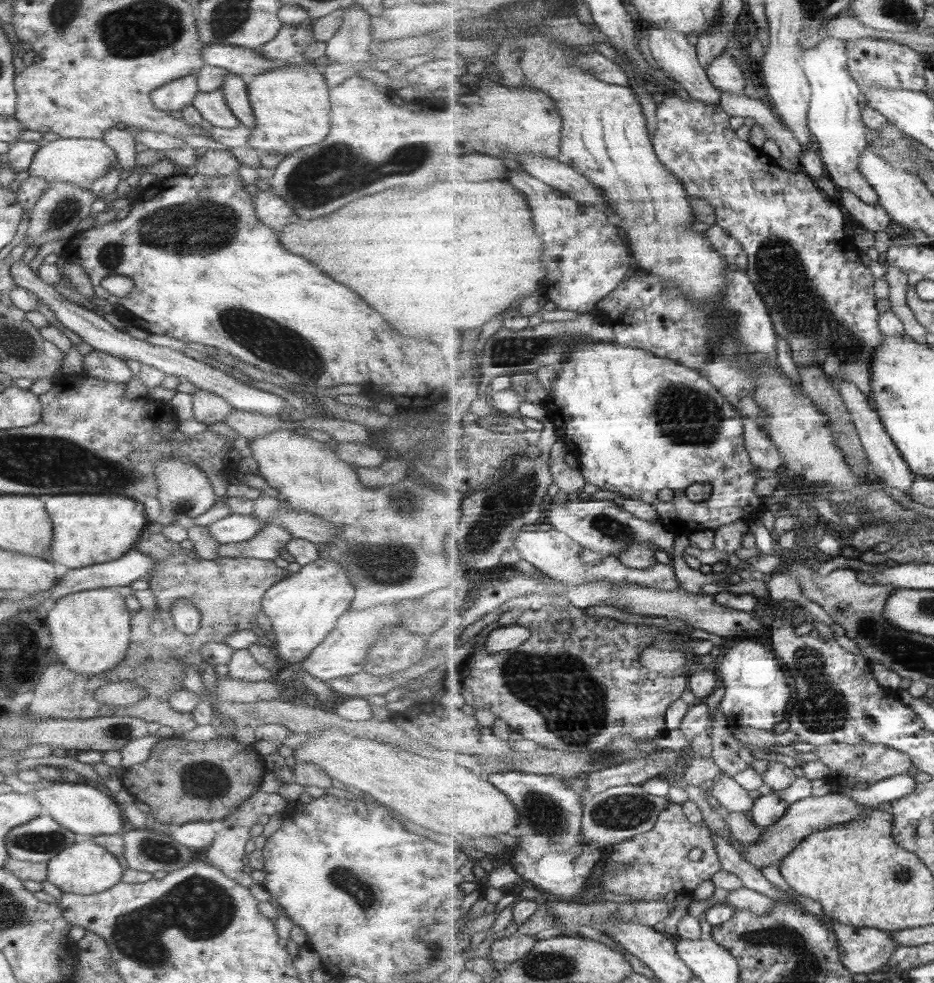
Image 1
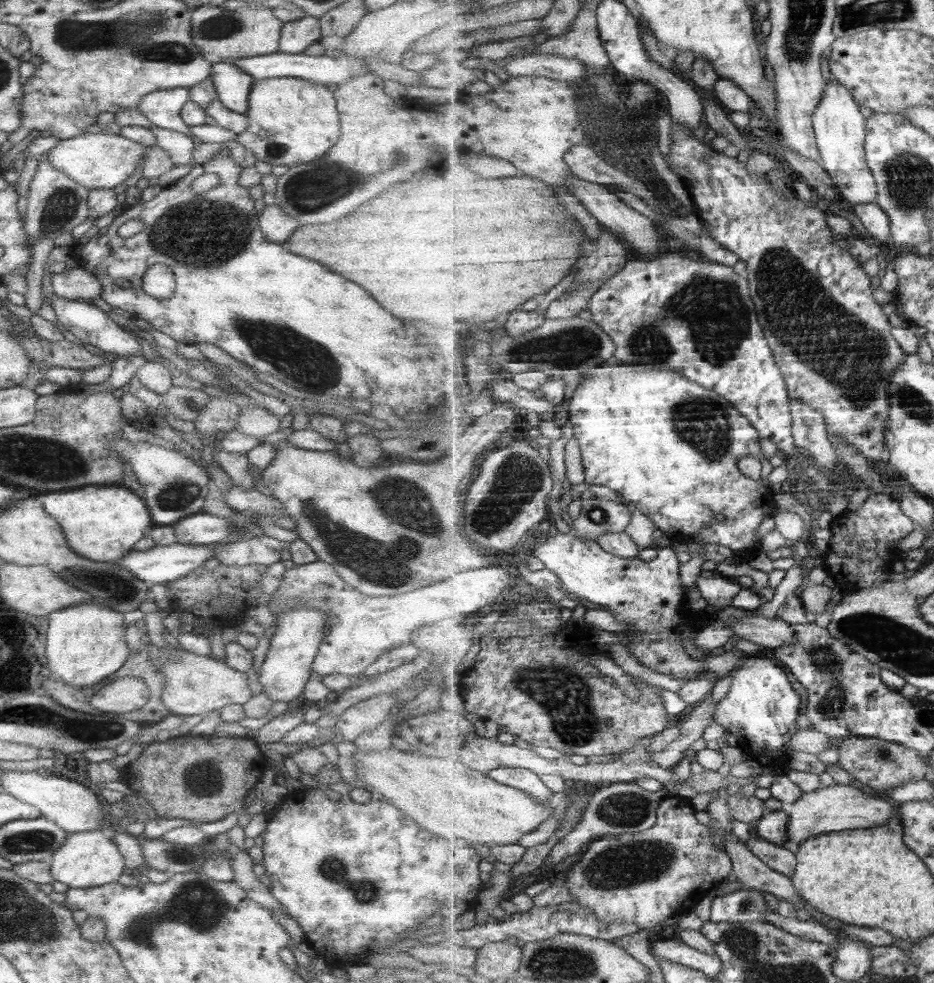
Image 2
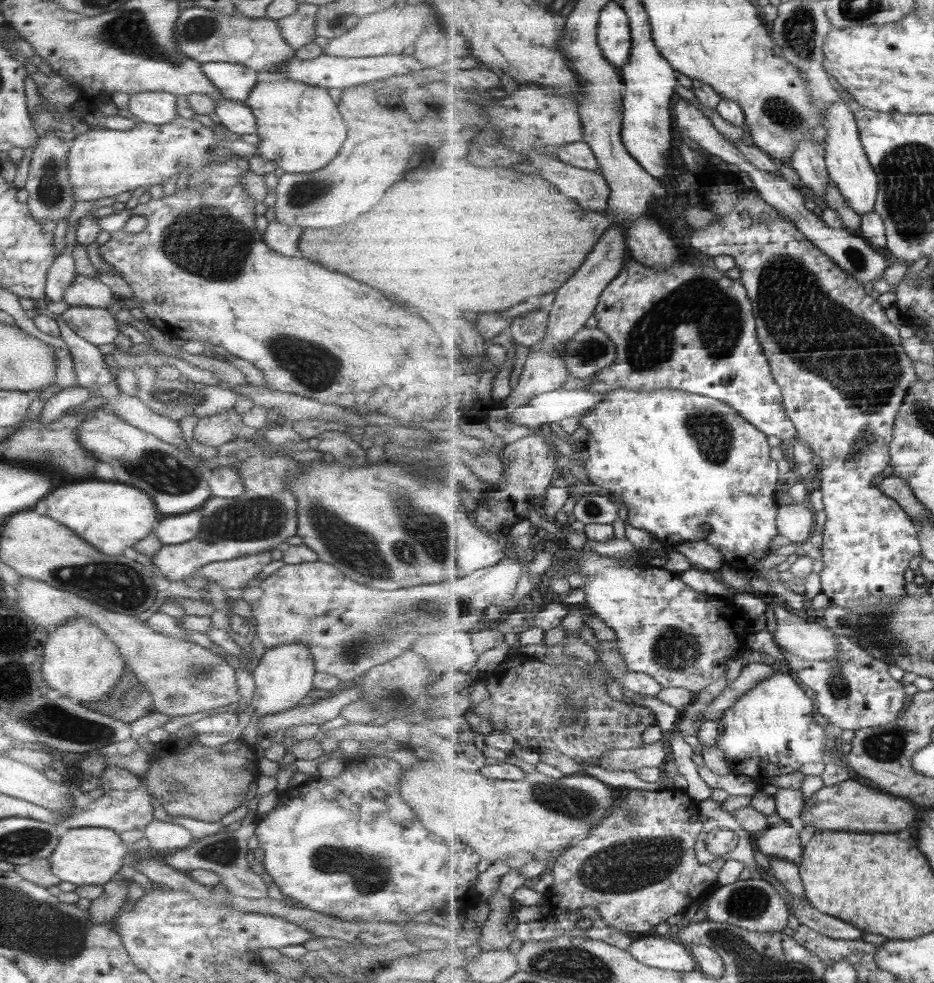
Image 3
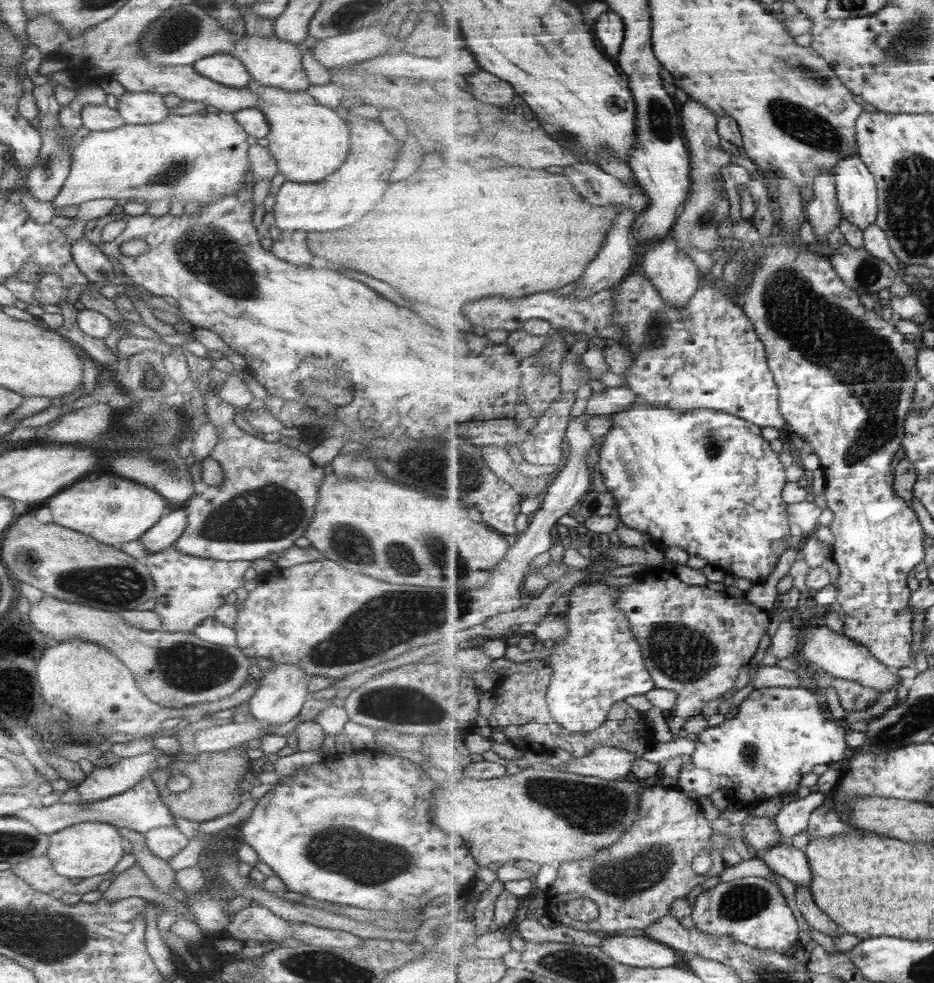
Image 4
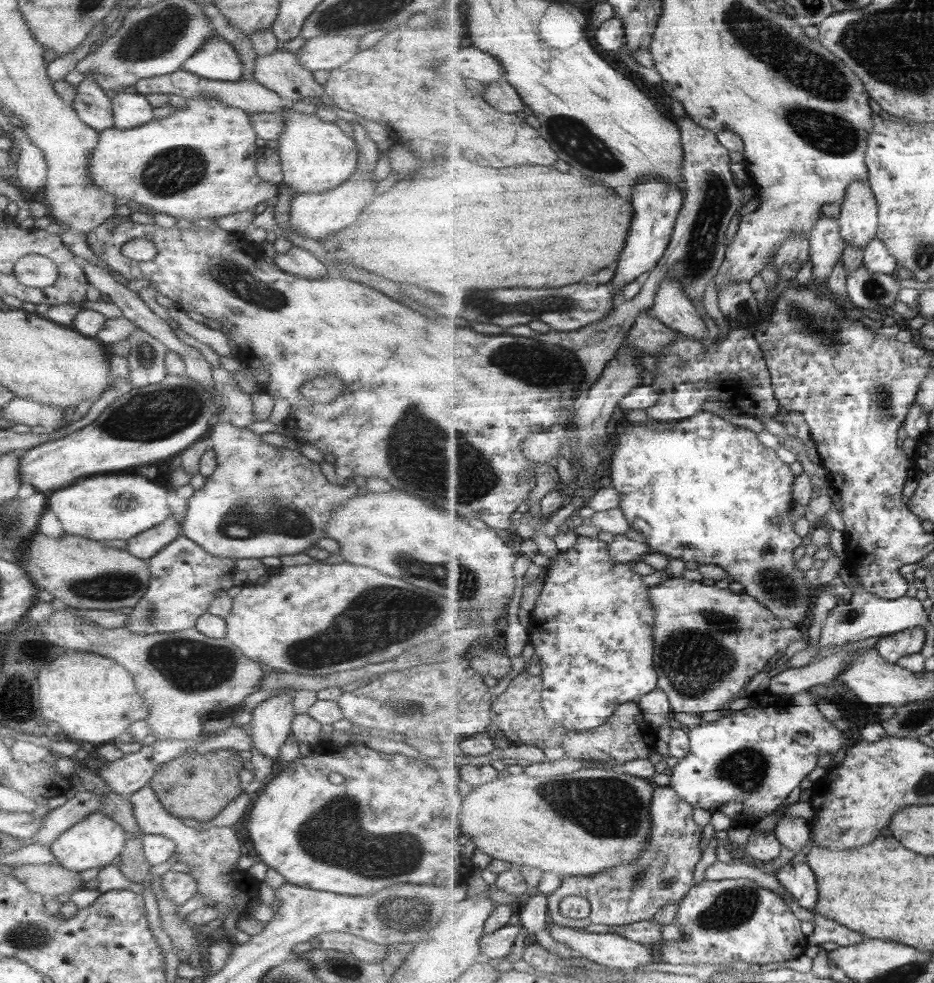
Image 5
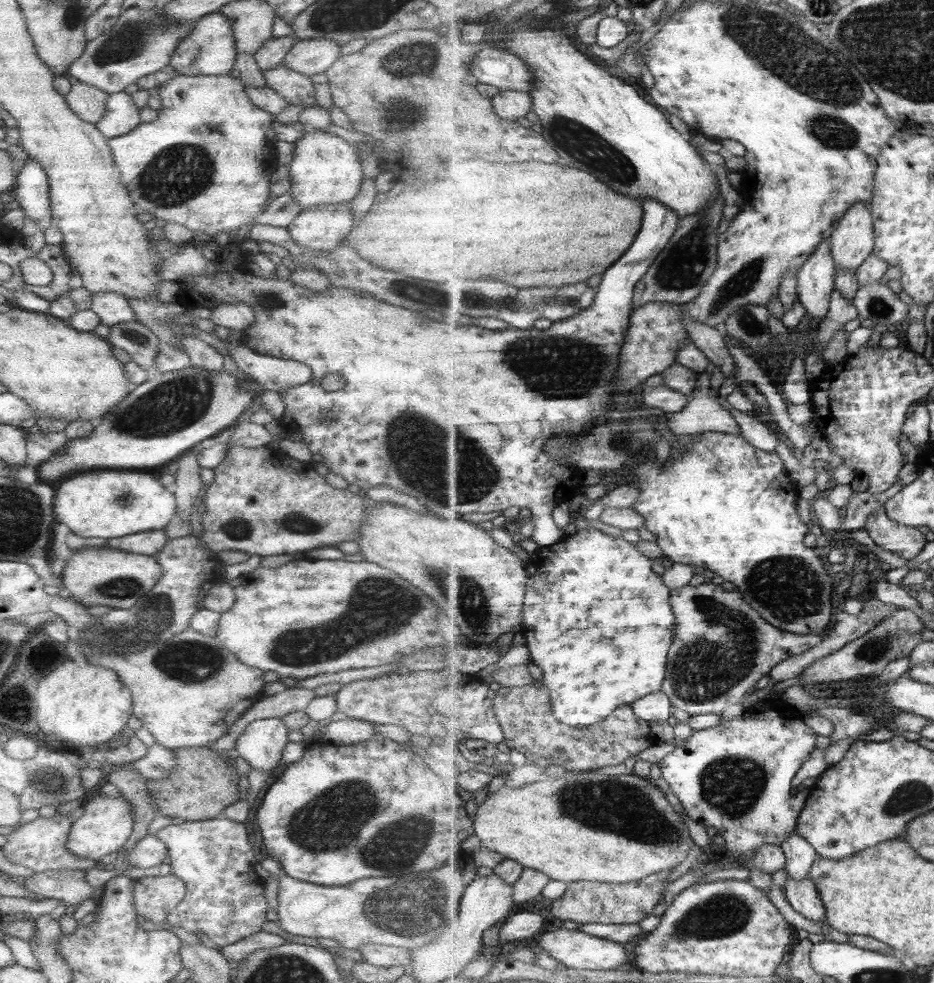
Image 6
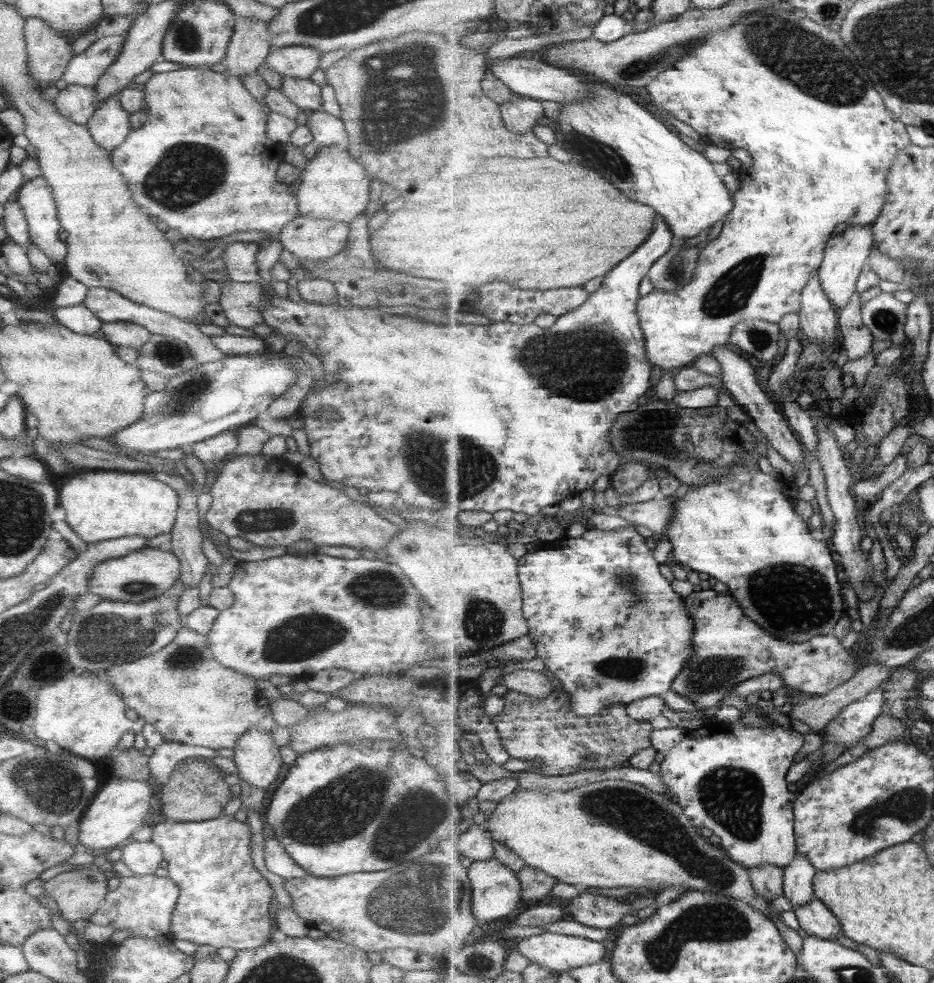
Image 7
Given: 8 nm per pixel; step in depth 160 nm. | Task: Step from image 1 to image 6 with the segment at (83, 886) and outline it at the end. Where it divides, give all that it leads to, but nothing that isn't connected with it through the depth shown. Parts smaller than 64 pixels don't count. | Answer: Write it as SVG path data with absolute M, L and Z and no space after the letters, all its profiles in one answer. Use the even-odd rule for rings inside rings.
M97 795L85 801L74 818L67 834L65 848L82 859L100 860L125 844L131 835L133 821L134 810L124 798Z

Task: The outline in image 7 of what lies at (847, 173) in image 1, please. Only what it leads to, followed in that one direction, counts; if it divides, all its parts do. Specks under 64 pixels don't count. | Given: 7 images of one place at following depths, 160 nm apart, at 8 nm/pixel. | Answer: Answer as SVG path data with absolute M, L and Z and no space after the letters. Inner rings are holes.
M863 224L848 227L829 240L824 263L819 270L819 279L823 281L823 290L827 298L832 300L838 312L847 306L853 295L859 291L857 282L860 280L860 275L868 269L868 258L874 248L874 243L872 226L863 226Z

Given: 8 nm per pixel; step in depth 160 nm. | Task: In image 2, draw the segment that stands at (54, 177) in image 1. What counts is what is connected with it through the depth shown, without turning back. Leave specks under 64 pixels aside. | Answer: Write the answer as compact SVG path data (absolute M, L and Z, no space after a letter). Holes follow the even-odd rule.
M81 132L73 138L60 140L51 150L45 152L53 168L66 174L75 184L88 191L94 188L109 190L119 186L127 176L131 176L137 166L142 166L144 152L151 146L143 146L119 134Z

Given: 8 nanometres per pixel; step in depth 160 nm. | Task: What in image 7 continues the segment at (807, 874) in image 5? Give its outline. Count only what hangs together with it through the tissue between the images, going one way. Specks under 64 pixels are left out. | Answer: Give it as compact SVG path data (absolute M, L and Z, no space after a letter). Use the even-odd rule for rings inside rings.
M814 897L809 904L795 906L793 911L797 916L800 928L808 936L833 941L838 934L843 933L841 921L823 900Z

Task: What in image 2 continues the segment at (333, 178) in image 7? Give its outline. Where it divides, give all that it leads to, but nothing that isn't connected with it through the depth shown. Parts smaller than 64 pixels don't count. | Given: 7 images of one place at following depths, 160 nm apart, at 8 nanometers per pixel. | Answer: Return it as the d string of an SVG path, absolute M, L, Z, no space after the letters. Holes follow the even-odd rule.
M293 77L254 80L247 99L245 130L236 140L259 162L295 166L321 158L338 139L340 124L330 88Z

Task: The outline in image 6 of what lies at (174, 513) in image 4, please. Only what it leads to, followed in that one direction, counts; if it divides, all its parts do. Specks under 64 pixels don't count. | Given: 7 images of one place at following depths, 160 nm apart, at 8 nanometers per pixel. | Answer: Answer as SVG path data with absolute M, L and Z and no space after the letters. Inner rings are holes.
M151 530L147 532L138 532L132 535L125 535L125 536L120 536L117 539L107 539L106 546L101 546L101 547L106 547L106 548L113 548L115 550L123 551L123 552L128 552L128 553L133 553L133 554L138 554L138 555L151 555L153 556L154 553L160 550L160 548L165 544L165 541L167 540L167 537L163 533L162 530Z

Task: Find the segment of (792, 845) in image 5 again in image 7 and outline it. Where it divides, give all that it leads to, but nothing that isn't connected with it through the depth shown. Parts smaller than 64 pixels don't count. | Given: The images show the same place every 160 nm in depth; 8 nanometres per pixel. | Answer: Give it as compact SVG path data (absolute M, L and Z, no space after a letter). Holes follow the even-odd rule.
M798 854L784 869L784 896L795 906L809 904L814 899L814 876L818 870L806 856Z

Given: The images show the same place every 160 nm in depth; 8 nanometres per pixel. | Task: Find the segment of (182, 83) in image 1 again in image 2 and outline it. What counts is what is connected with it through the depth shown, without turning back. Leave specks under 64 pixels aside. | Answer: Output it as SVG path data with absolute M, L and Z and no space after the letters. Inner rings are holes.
M187 88L157 90L142 96L136 109L139 110L153 126L190 135L189 127L181 120L182 104L188 99Z

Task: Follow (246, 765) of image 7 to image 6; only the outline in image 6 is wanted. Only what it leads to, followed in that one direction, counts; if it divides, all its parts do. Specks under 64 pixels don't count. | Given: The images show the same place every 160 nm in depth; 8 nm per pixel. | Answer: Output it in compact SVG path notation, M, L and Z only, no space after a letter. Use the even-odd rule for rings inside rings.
M280 719L253 720L243 728L234 742L239 758L249 764L251 771L268 776L277 766L288 731Z

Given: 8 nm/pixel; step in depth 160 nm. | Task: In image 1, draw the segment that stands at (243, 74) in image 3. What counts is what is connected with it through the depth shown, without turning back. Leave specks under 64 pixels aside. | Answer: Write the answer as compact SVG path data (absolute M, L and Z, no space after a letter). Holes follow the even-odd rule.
M227 74L220 84L220 89L231 114L239 124L247 128L253 126L253 113L246 91L246 82L238 76Z

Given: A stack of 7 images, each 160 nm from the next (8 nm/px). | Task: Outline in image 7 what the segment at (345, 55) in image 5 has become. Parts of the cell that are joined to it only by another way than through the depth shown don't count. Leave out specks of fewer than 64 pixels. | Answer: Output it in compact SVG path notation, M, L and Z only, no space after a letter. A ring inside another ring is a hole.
M289 45L272 48L264 58L264 65L280 77L289 76L295 79L307 79L317 69L321 56L316 48Z

